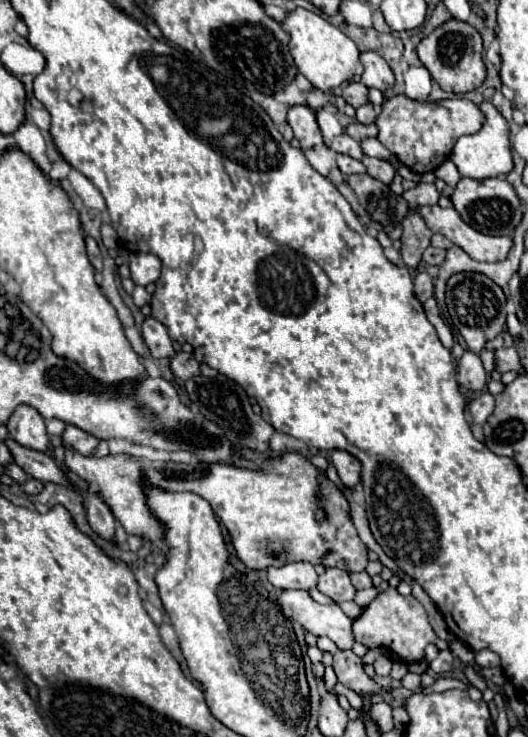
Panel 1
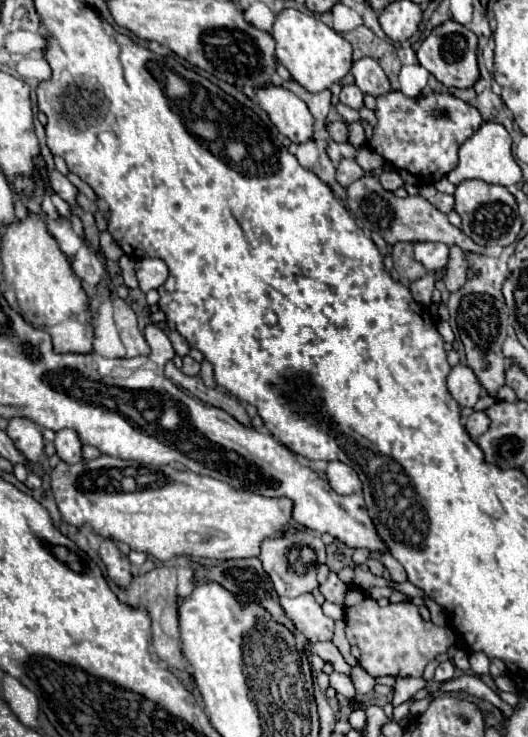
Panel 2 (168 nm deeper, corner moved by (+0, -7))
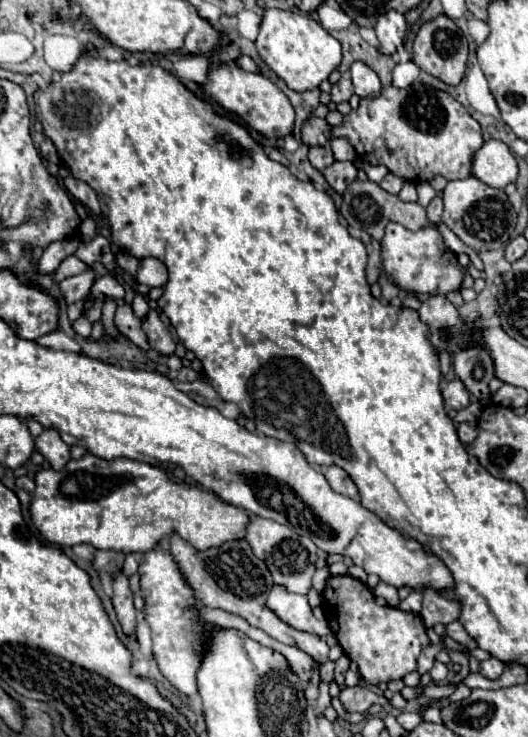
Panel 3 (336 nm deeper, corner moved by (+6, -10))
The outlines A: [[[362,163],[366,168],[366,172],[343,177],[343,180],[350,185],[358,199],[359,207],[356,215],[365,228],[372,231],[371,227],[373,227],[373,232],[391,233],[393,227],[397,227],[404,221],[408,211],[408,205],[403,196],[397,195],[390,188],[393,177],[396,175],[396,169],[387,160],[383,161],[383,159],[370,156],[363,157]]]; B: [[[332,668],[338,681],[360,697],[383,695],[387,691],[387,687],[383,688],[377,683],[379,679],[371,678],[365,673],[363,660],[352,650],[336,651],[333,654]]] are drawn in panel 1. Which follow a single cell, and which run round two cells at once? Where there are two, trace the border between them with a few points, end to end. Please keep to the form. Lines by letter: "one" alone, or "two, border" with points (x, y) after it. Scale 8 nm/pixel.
A: two, border (365, 172), (373, 178), (390, 185)
B: one

